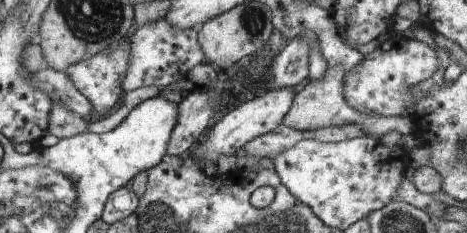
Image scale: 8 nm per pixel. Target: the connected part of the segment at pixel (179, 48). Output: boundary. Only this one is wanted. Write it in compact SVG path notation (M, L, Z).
M166 17L136 28L132 39L132 58L130 69L123 82L128 91L155 85L160 89L173 84L191 71L192 67L205 62L205 55L199 45L198 28L177 29L167 21Z

